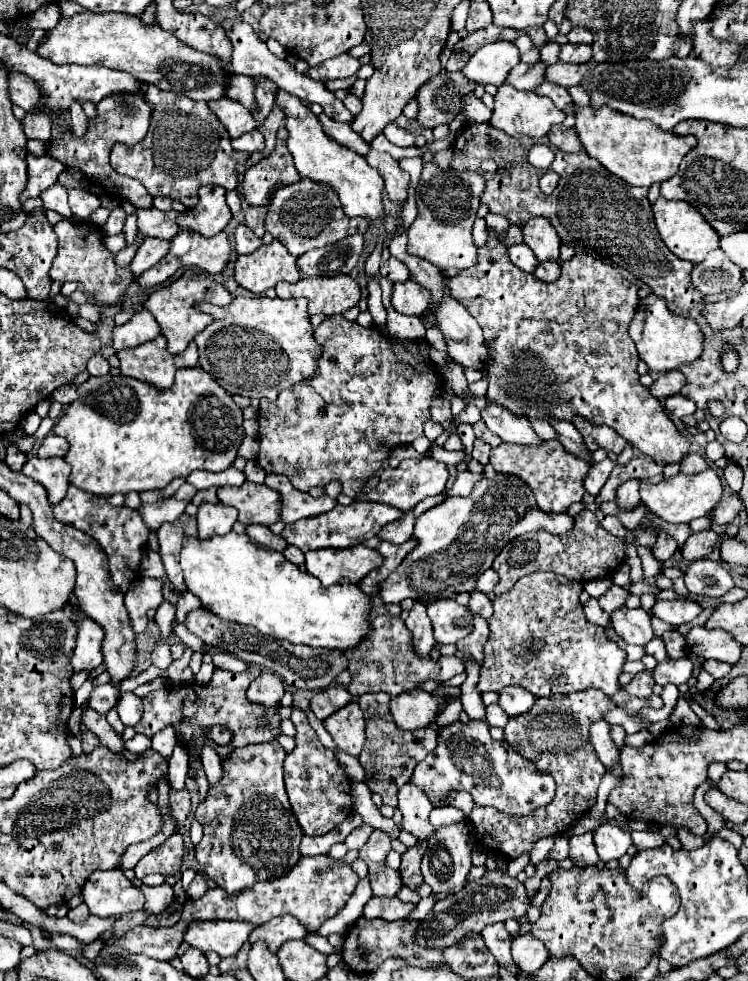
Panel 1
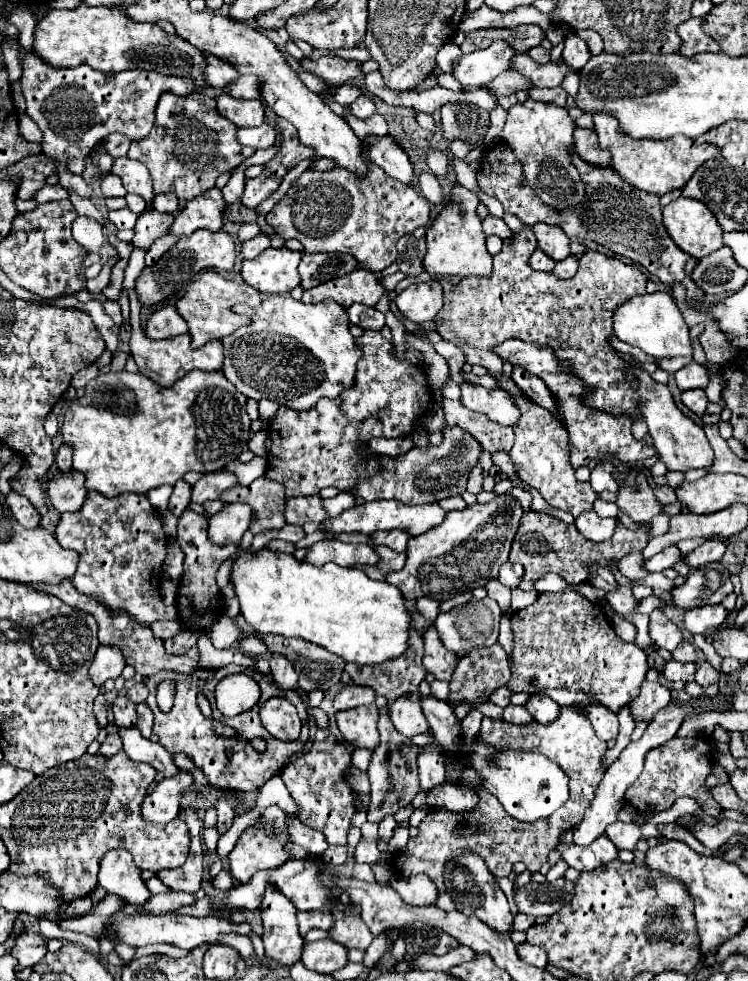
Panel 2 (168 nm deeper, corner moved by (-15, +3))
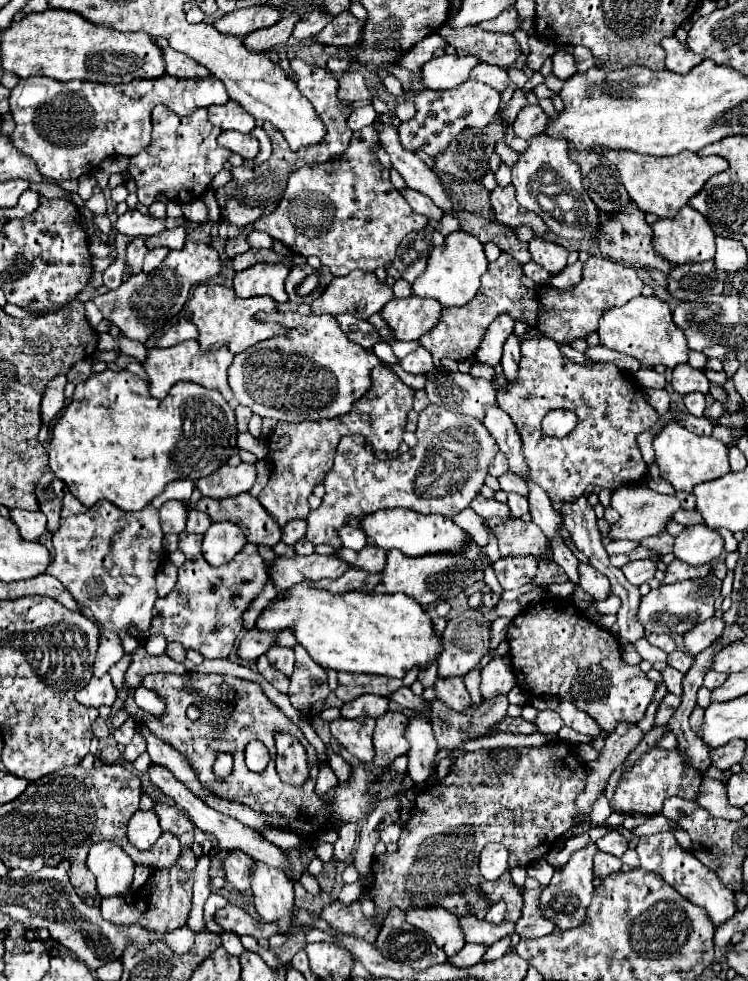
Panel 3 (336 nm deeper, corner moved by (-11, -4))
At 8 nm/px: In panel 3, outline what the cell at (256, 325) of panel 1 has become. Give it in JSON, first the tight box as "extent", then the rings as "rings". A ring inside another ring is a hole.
{"extent":[229,312,381,422],"rings":[[[297,312],[261,313],[256,316],[263,322],[277,322],[287,328],[285,334],[277,334],[267,342],[259,342],[237,354],[233,364],[229,366],[229,386],[233,390],[235,402],[253,410],[253,414],[285,422],[303,422],[303,420],[319,420],[319,418],[335,418],[347,414],[355,400],[359,400],[369,390],[369,374],[381,364],[381,360],[371,352],[353,344],[347,334],[339,328],[337,320],[331,314],[323,316],[301,316]]]}

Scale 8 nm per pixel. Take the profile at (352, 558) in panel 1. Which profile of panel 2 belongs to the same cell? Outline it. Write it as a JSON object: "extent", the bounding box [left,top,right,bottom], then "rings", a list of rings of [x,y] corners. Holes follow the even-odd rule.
{"extent":[305,539,379,567],"rings":[[[327,539],[313,543],[307,549],[305,561],[311,565],[323,565],[333,561],[339,567],[353,567],[353,565],[375,565],[379,559],[371,545],[353,545],[337,539]]]}

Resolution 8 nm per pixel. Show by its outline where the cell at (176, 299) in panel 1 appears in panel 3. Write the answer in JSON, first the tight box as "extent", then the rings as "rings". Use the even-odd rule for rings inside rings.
{"extent":[185,284,285,354],"rings":[[[199,284],[185,304],[185,318],[197,326],[199,330],[197,342],[203,352],[211,352],[217,350],[219,346],[227,346],[227,350],[231,348],[233,354],[239,354],[261,340],[285,332],[285,328],[279,324],[257,322],[255,314],[259,312],[267,312],[267,314],[275,312],[275,300],[269,296],[239,298],[231,288],[215,286],[215,284]]]}

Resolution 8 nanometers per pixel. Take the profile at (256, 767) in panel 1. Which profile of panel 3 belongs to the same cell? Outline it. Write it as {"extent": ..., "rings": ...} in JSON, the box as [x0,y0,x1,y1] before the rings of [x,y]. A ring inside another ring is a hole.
{"extent":[223,850,255,890],"rings":[[[233,850],[223,860],[223,870],[227,880],[235,890],[247,890],[251,886],[251,866],[255,864],[253,858],[247,858],[241,850]]]}

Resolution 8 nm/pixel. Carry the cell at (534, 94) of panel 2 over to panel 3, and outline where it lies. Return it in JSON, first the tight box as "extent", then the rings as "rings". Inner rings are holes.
{"extent":[513,104,549,140],"rings":[[[527,104],[515,118],[513,122],[513,130],[517,136],[529,140],[531,136],[539,134],[545,130],[549,116],[545,114],[545,110],[539,104]]]}

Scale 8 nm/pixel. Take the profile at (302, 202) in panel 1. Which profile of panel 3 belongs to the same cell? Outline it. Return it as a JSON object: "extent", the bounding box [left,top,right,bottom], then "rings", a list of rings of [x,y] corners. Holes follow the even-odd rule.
{"extent":[255,126,429,276],"rings":[[[373,126],[353,132],[351,144],[339,162],[325,162],[317,166],[303,166],[289,176],[285,194],[279,206],[263,218],[255,220],[255,230],[267,232],[271,238],[281,240],[291,252],[301,256],[317,256],[323,266],[327,266],[335,276],[347,276],[353,270],[375,272],[395,258],[399,242],[413,230],[423,230],[429,218],[415,214],[405,202],[401,192],[391,184],[389,170],[373,156],[371,148],[379,142]]]}

